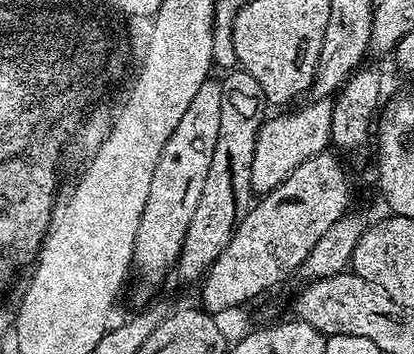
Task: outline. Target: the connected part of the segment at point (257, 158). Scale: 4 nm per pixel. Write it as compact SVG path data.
M294 109L290 114L285 113L289 112L278 113L281 114L278 118L265 118L260 123L257 138L254 140L253 159L247 166L254 195L270 194L292 170L299 168L299 164L303 164L303 160L324 153L330 145L331 128L327 128L325 124L313 122L313 132L309 134L303 132L303 136L307 138L303 138L301 142L301 109Z

